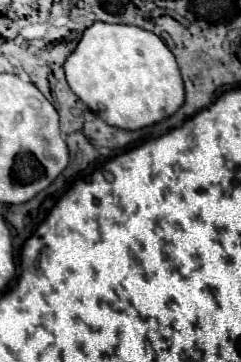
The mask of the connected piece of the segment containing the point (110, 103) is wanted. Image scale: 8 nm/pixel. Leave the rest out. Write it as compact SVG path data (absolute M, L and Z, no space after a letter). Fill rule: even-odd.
M94 23L64 63L70 89L108 125L136 131L174 115L184 103L184 83L164 41L134 25Z

